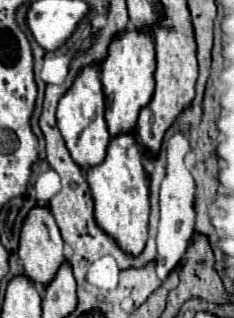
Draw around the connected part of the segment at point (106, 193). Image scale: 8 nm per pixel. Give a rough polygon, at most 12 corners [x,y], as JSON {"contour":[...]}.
{"contour":[[134,136],[88,168],[94,218],[126,254],[148,238],[148,178]]}

